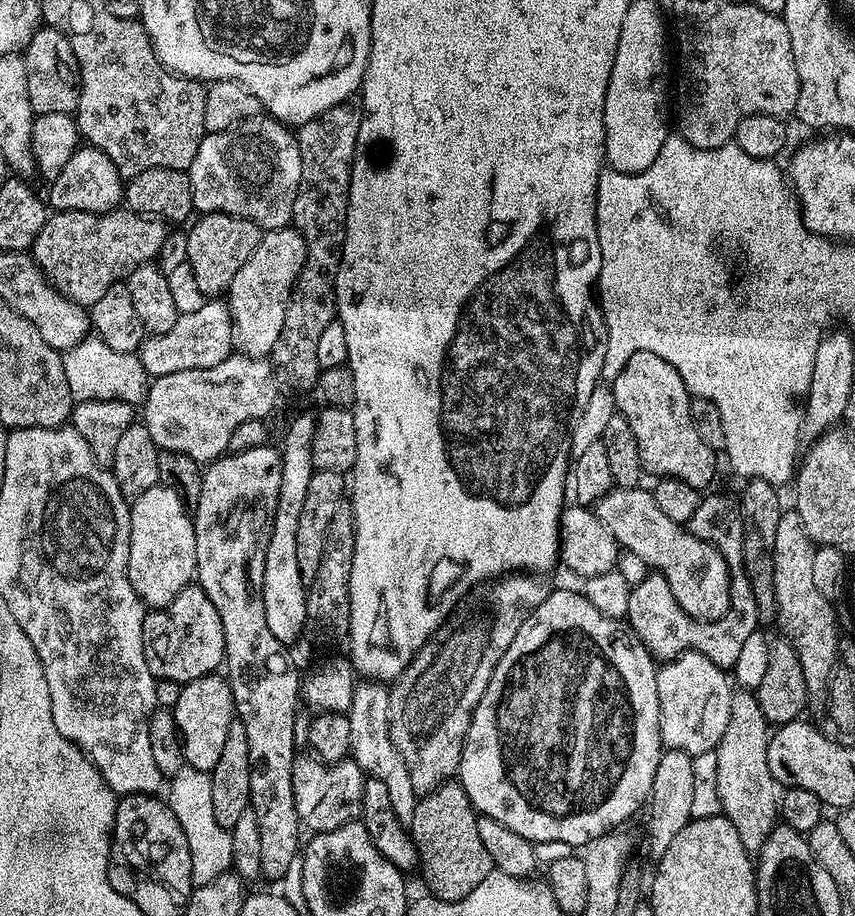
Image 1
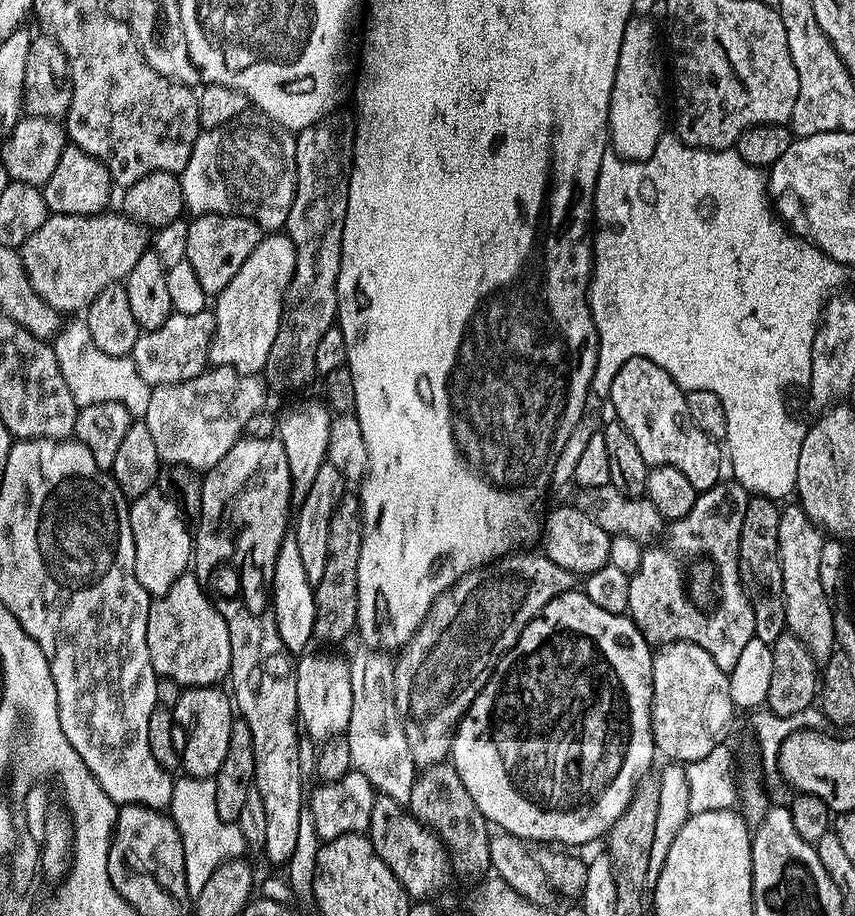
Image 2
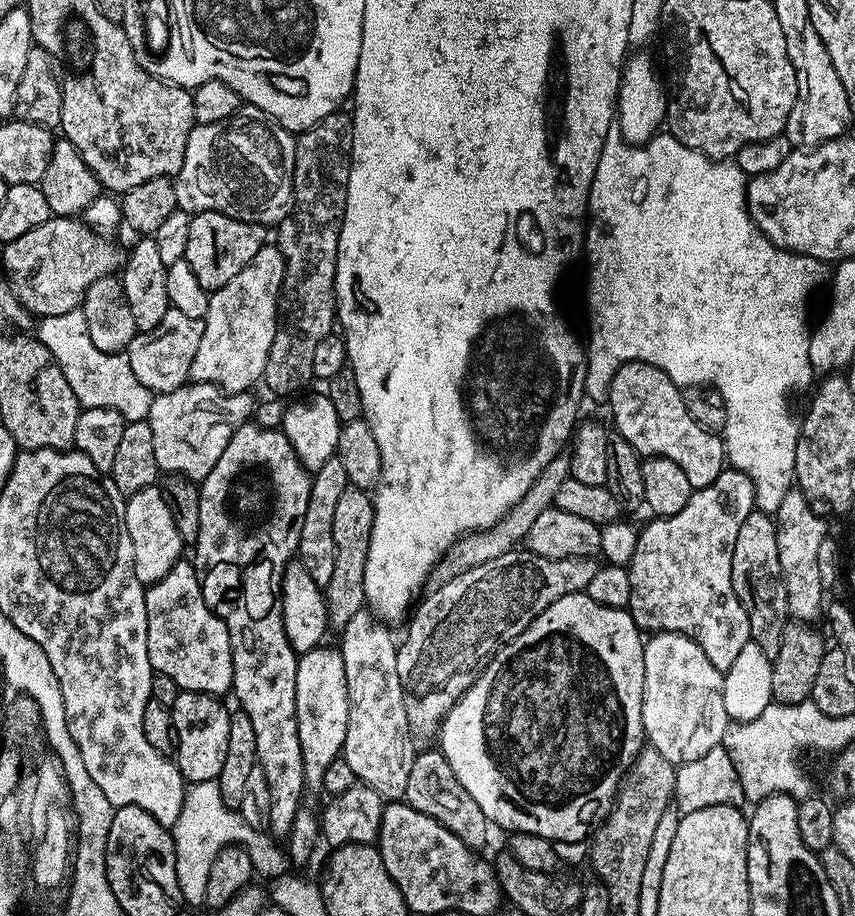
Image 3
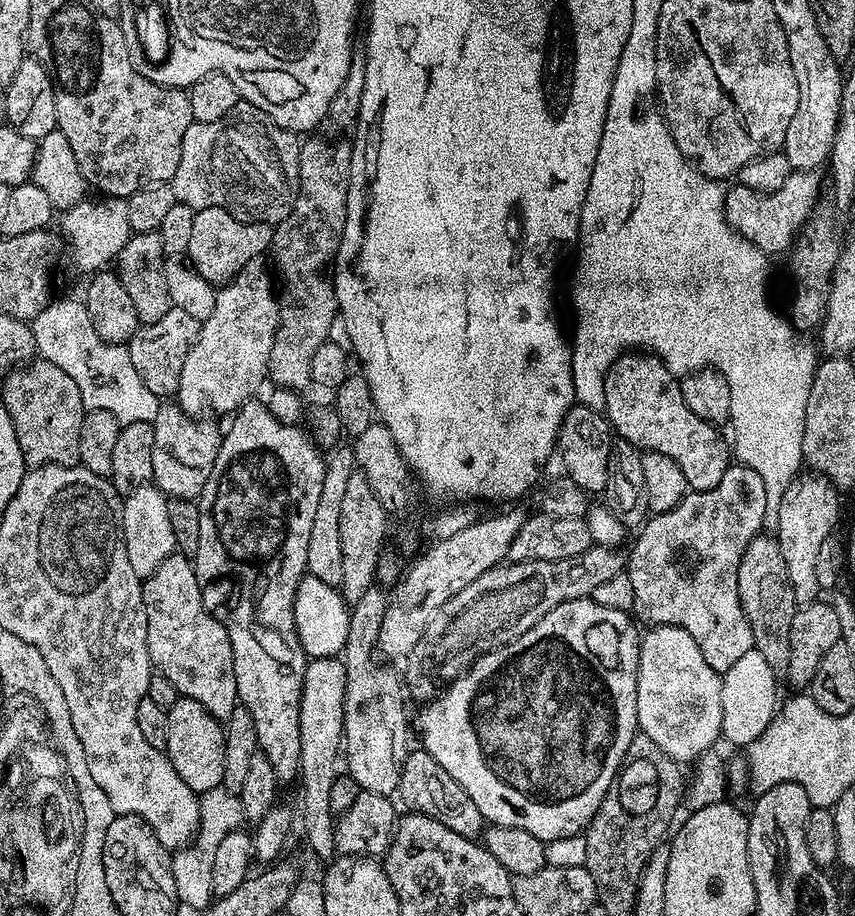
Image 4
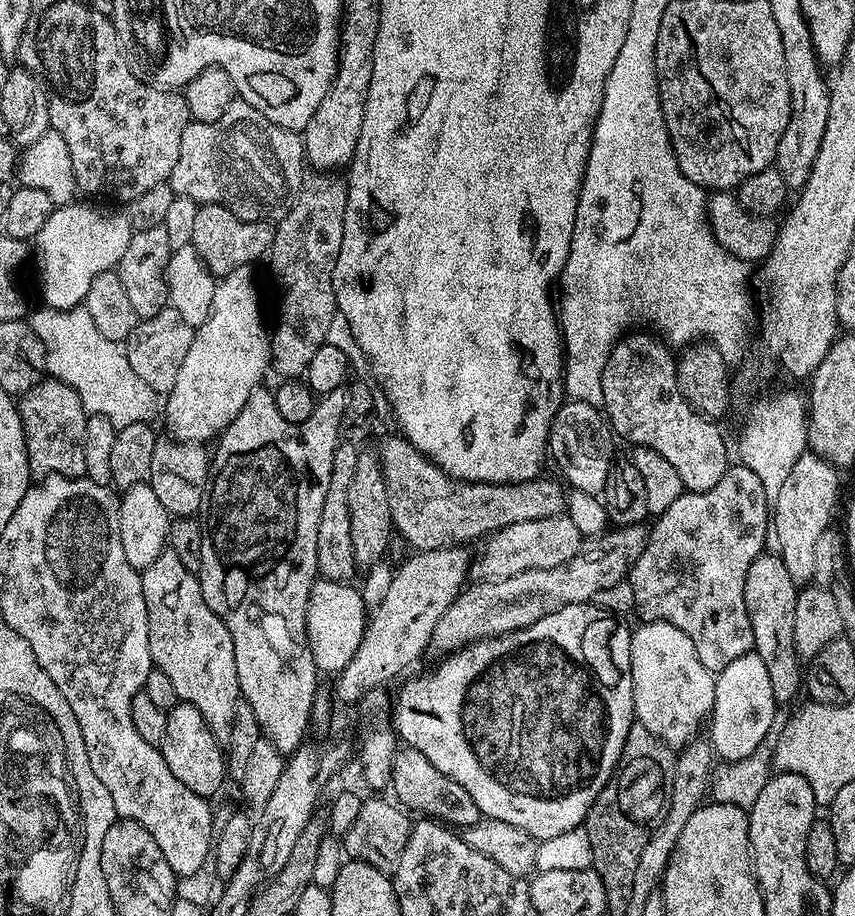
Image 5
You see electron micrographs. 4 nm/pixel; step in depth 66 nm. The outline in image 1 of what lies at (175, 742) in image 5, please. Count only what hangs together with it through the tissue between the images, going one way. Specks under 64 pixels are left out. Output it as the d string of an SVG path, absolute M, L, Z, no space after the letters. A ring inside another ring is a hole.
M215 671L200 678L194 678L181 687L178 706L174 706L170 711L180 731L180 740L184 743L185 765L211 774L214 766L218 766L218 757L221 756L226 743L230 722L236 716L234 694L228 684L227 675Z

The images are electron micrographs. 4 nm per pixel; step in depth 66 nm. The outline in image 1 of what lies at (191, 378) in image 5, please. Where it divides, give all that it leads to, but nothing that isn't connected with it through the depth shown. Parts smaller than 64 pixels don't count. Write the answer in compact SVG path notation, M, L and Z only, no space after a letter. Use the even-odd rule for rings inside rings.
M295 226L269 228L261 235L258 246L250 258L234 274L234 282L226 293L232 310L234 344L243 355L267 357L282 330L288 299L296 285L298 274L306 258L306 242Z

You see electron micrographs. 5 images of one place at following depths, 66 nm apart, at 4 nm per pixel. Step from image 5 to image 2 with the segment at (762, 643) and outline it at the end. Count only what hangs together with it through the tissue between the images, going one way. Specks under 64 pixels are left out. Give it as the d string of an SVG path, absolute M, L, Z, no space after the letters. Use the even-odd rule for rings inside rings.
M752 496L746 506L746 518L742 518L742 534L738 542L738 570L740 584L754 610L755 639L772 645L788 627L786 622L786 598L782 582L782 566L778 554L778 518L781 505L764 496Z

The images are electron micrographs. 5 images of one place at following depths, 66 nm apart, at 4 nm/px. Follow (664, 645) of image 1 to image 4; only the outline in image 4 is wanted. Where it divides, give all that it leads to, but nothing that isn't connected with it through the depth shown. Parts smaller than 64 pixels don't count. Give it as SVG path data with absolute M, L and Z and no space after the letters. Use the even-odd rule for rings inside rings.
M739 462L729 463L726 474L722 474L722 479L719 480L718 486L714 486L710 490L702 490L701 492L689 491L688 495L682 498L682 502L678 502L678 506L674 506L674 510L655 513L639 529L638 535L640 537L633 542L632 553L629 551L626 556L626 571L634 589L632 612L635 619L641 625L644 623L644 626L665 624L666 626L674 626L675 628L686 630L686 634L690 634L690 638L694 638L694 642L698 642L698 650L702 650L702 658L706 658L706 662L710 662L712 669L721 674L728 672L730 666L734 666L734 662L738 662L738 658L742 658L742 654L753 651L750 622L746 622L746 614L742 610L740 599L738 598L738 562L742 558L748 543L761 533L765 514L766 486L762 482L762 477Z

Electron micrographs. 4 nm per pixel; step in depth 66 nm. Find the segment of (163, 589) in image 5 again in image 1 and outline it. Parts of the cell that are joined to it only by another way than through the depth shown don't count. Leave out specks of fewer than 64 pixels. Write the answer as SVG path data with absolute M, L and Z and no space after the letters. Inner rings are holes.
M199 586L183 588L174 602L145 615L142 622L142 650L146 654L150 674L157 680L173 680L183 686L194 678L217 671L225 663L224 635L222 618L218 618L214 602L206 598Z

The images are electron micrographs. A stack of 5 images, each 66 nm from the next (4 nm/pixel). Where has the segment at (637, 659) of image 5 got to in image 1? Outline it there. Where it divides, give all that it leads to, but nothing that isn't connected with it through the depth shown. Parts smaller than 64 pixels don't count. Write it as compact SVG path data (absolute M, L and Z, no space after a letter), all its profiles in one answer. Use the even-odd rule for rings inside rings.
M684 652L675 660L667 661L657 671L656 681L663 747L682 748L693 757L716 749L730 722L730 702L734 688L729 673L700 652Z

